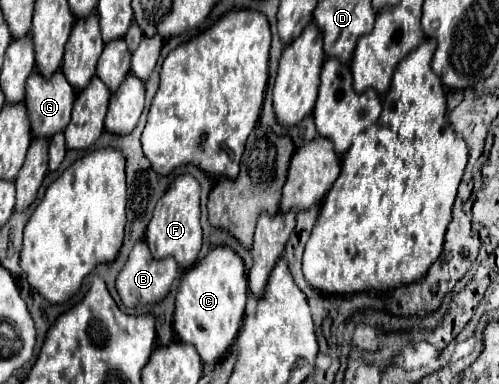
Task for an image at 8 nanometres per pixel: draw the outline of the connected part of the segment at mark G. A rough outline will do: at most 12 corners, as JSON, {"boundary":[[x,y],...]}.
{"boundary":[[62,72],[28,78],[32,136],[50,138],[70,122],[76,92]]}

